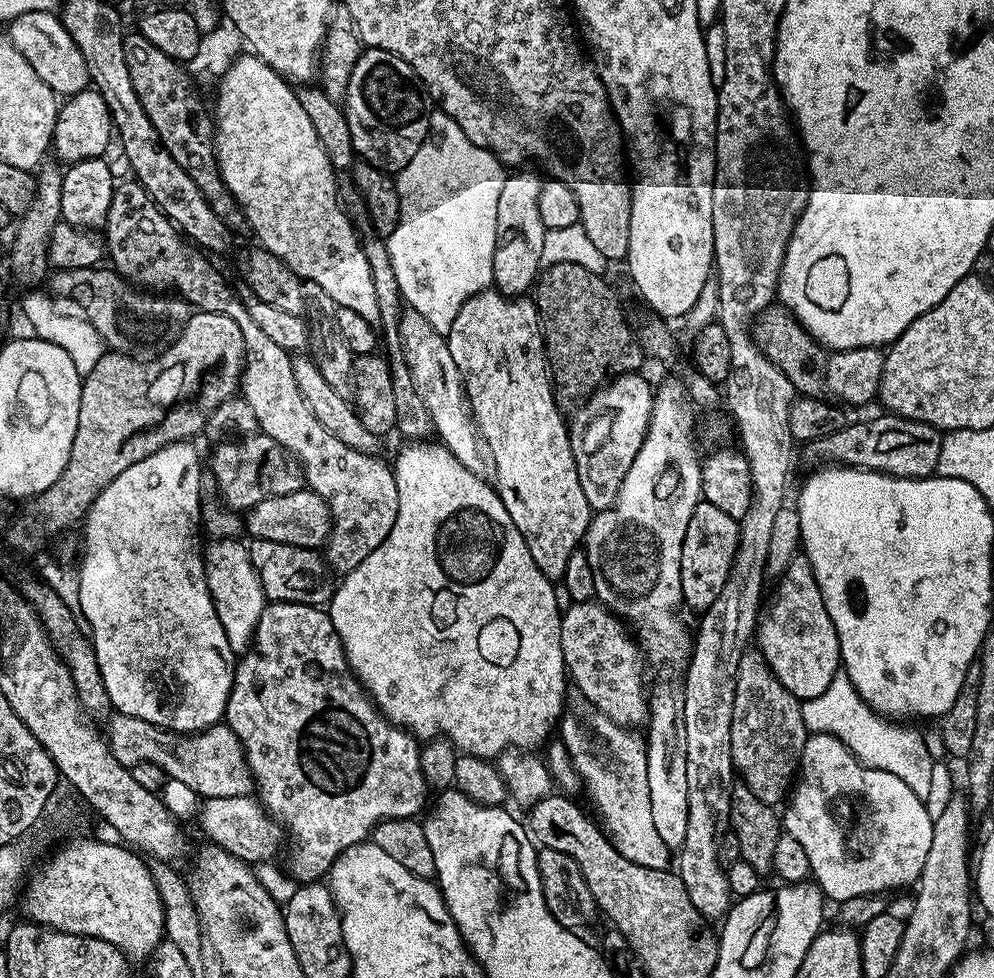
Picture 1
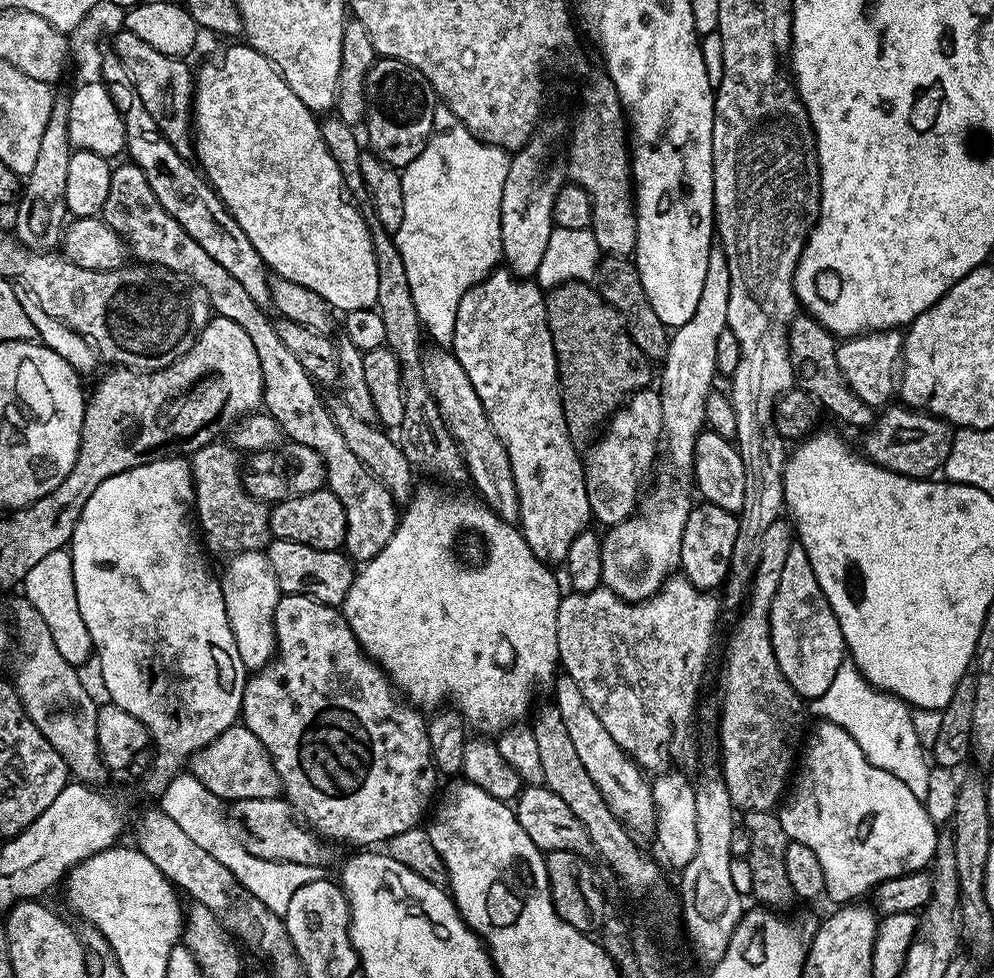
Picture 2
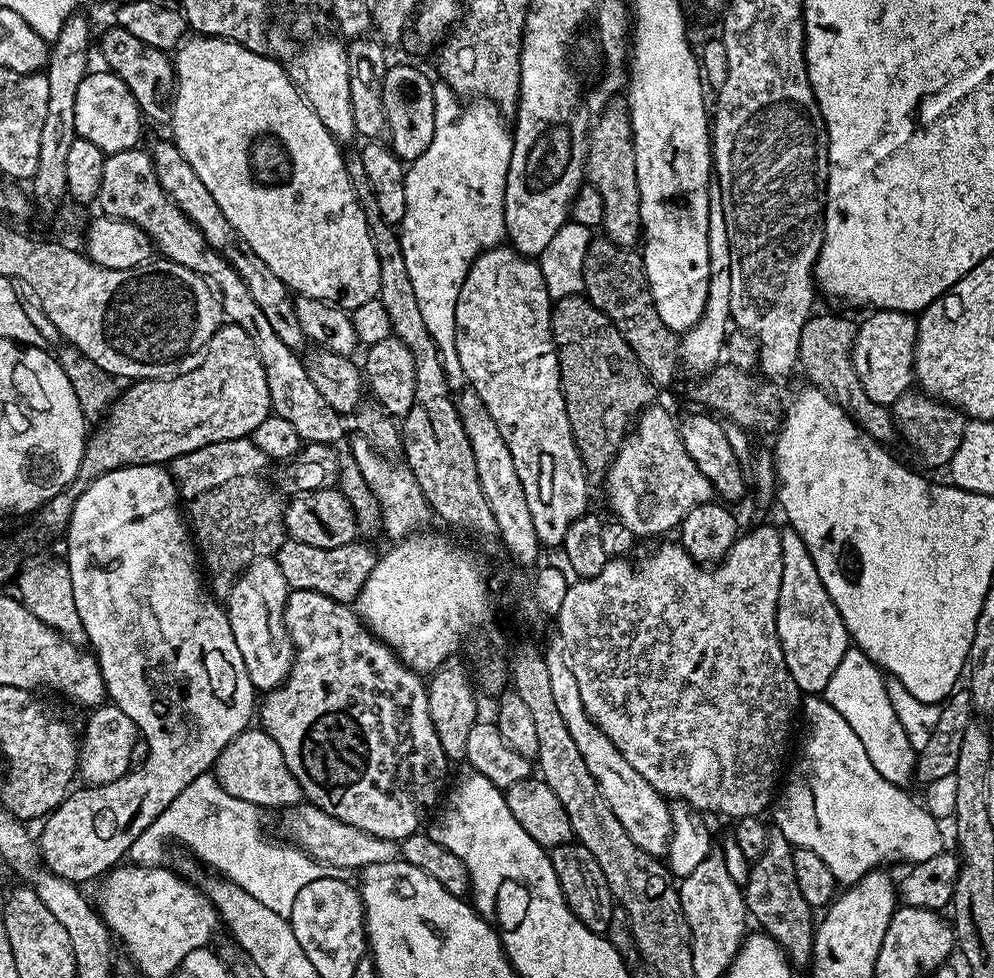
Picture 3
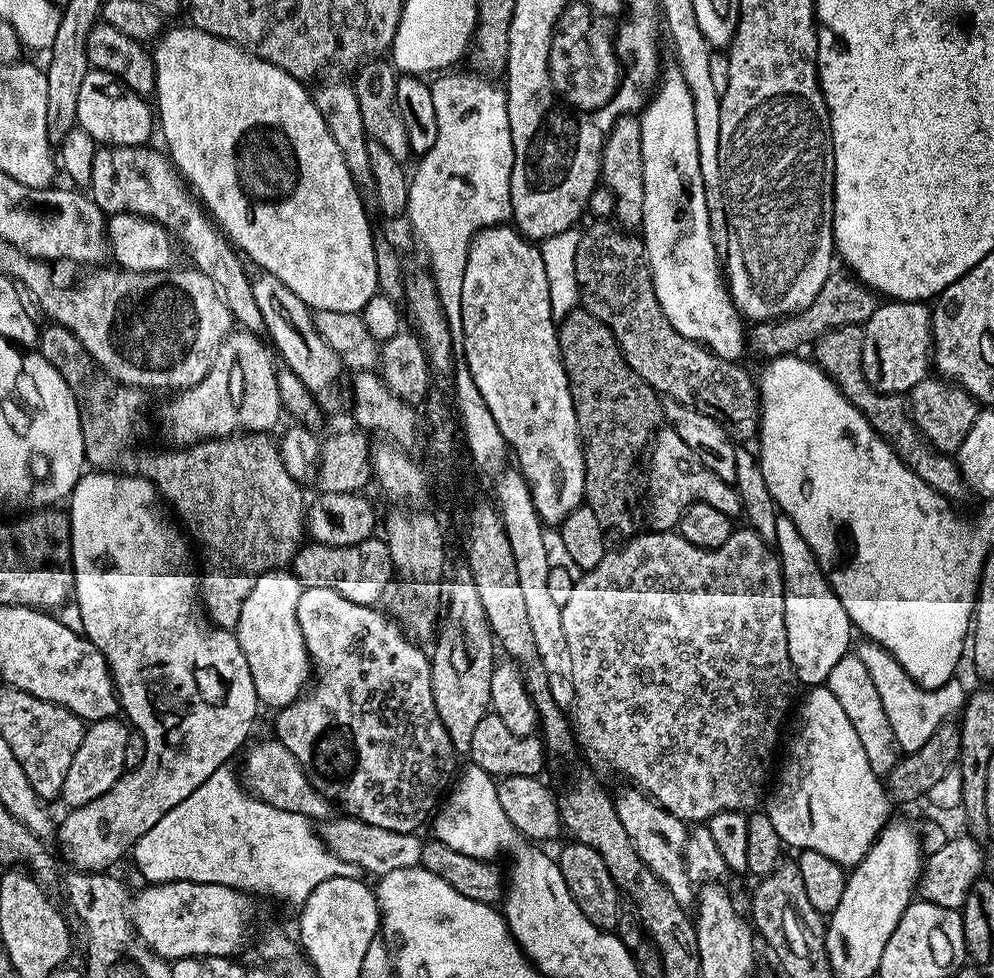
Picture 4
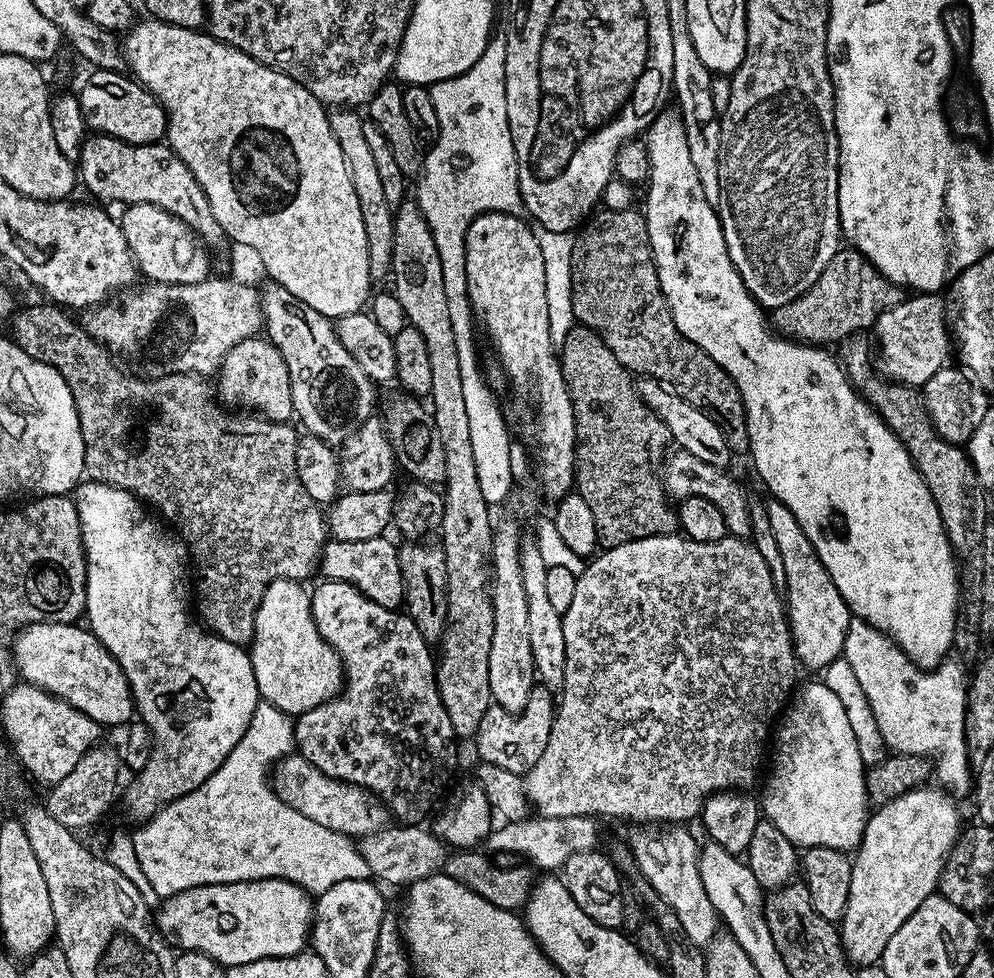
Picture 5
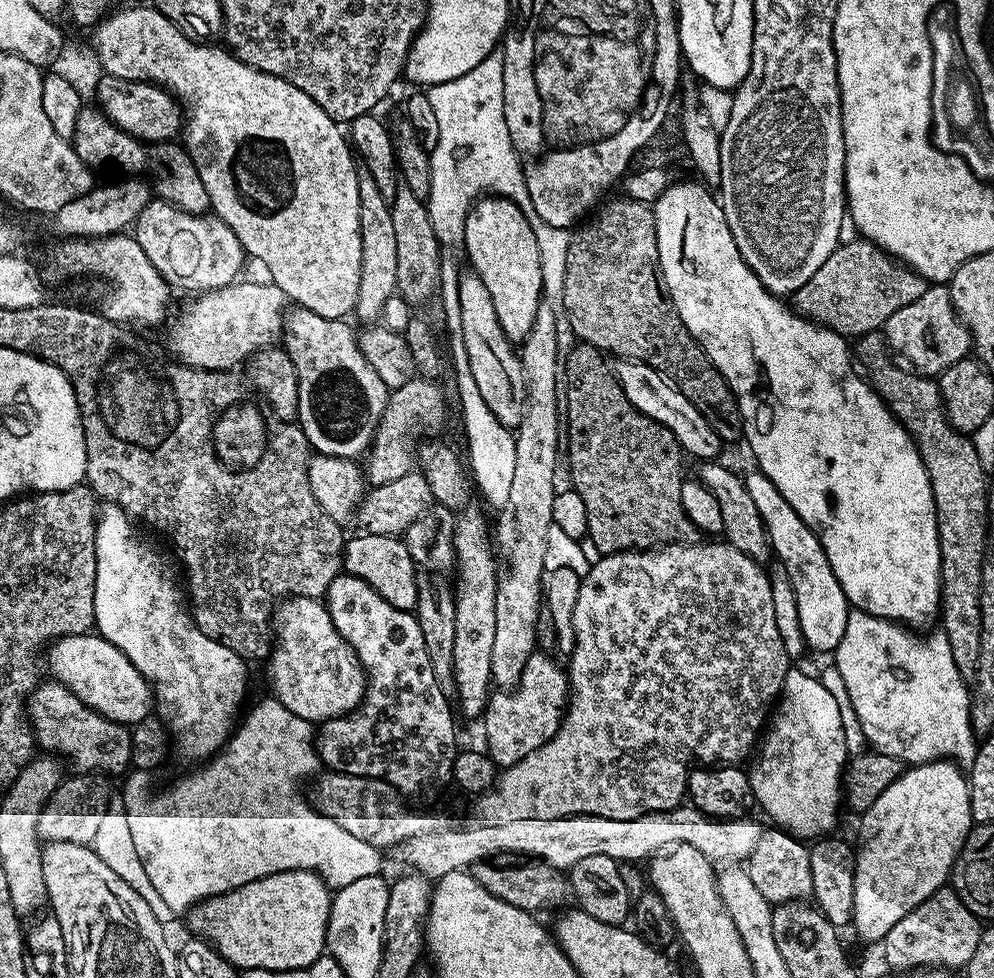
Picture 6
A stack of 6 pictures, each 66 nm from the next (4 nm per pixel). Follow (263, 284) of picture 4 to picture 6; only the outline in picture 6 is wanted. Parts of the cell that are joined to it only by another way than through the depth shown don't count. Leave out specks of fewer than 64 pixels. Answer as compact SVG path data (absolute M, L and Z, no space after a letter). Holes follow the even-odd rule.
M299 306L287 309L284 317L282 347L288 353L290 362L294 362L294 370L298 374L298 414L296 420L304 436L308 439L309 449L321 456L341 456L346 460L363 457L371 447L379 418L387 406L390 389L374 374L370 362L360 349L357 333L352 332L347 319L331 320L322 318L322 314L314 314L314 310L306 310Z

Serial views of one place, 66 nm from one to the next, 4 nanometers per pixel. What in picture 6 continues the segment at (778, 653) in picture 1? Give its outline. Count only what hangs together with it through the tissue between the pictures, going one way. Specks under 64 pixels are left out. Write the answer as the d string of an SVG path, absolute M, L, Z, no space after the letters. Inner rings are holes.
M752 470L752 473L744 476L744 485L746 490L750 490L754 506L758 506L758 514L762 514L771 551L775 559L785 566L793 584L798 618L807 647L812 652L835 653L836 647L842 642L842 634L846 634L850 605L838 578L834 578L834 570L830 570L822 542L818 542L814 530L810 530L810 526L806 526L806 522L802 522L802 518L794 514L794 506L790 506L790 502L786 502L786 498L778 494L778 486L774 486L774 482L766 478L766 474Z

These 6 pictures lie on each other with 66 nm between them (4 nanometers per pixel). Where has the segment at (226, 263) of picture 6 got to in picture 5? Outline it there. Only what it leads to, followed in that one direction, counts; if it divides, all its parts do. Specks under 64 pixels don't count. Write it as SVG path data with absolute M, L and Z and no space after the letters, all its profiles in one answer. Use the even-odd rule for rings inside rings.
M130 204L118 216L120 228L126 234L126 242L133 252L136 267L145 281L154 284L202 282L213 271L208 257L209 245L195 236L174 214L166 214L158 206Z

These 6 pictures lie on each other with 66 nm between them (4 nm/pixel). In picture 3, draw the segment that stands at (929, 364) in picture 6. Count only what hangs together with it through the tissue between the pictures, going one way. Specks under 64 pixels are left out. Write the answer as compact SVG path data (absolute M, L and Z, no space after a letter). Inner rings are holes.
M876 310L868 315L872 316L864 321L861 319L856 330L852 347L854 370L858 370L858 382L862 382L869 398L891 406L914 384L917 317L913 313L898 310Z

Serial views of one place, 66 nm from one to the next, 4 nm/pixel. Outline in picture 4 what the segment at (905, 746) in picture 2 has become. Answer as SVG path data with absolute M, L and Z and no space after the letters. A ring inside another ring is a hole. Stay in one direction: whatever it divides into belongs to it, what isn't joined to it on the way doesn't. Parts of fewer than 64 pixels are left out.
M849 654L838 658L838 666L830 670L826 687L838 698L842 710L846 710L846 718L854 722L854 730L858 730L858 738L862 738L862 747L866 749L866 758L876 775L884 778L896 765L902 755L902 749L896 743L894 730L890 726L890 718L886 718L886 710L882 710L882 700L878 698L878 690L874 690L874 680L870 678L870 670L862 666L862 658Z

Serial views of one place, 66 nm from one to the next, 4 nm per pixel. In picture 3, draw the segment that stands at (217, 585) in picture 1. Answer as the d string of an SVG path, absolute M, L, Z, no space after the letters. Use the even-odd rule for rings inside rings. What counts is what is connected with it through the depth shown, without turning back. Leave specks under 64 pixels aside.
M274 558L256 560L232 584L226 597L226 611L230 630L234 634L234 642L238 642L238 650L242 653L242 662L246 662L246 674L250 674L253 689L267 694L277 688L288 676L294 659L294 645L288 636L284 621L284 607L288 605L290 589L286 578L282 578L282 570L278 570L278 562Z

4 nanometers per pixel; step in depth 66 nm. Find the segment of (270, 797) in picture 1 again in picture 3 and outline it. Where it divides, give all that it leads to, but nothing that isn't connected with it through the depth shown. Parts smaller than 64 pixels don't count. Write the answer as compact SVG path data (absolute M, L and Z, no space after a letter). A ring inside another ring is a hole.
M314 590L289 591L288 605L284 607L284 621L288 636L294 645L292 669L277 688L273 688L263 697L258 708L259 727L263 728L266 734L270 734L274 742L278 742L278 750L282 750L282 758L286 758L286 766L290 766L290 774L298 778L304 800L308 804L320 808L326 814L344 823L349 823L350 826L357 827L358 830L365 831L366 834L403 842L406 837L421 831L420 823L427 818L428 811L432 807L433 809L437 807L445 791L444 779L447 778L448 768L450 768L450 761L442 750L438 733L431 722L430 707L427 705L428 689L421 673L409 668L384 641L379 640L360 619L355 607L339 604L334 598L326 598L326 594L318 594Z

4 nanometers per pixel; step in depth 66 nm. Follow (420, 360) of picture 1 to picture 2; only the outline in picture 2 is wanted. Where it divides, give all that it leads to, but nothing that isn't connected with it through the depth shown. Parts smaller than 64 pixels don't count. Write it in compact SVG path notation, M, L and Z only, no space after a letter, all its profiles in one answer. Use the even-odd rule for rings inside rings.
M432 346L424 354L424 373L430 386L432 400L446 422L448 433L456 439L456 444L464 456L464 465L468 468L471 483L476 483L476 488L480 491L479 499L502 519L509 522L519 521L520 507L510 458L497 438L496 431L490 426L490 418L470 378L466 378L466 370L462 370L458 358L447 347Z

